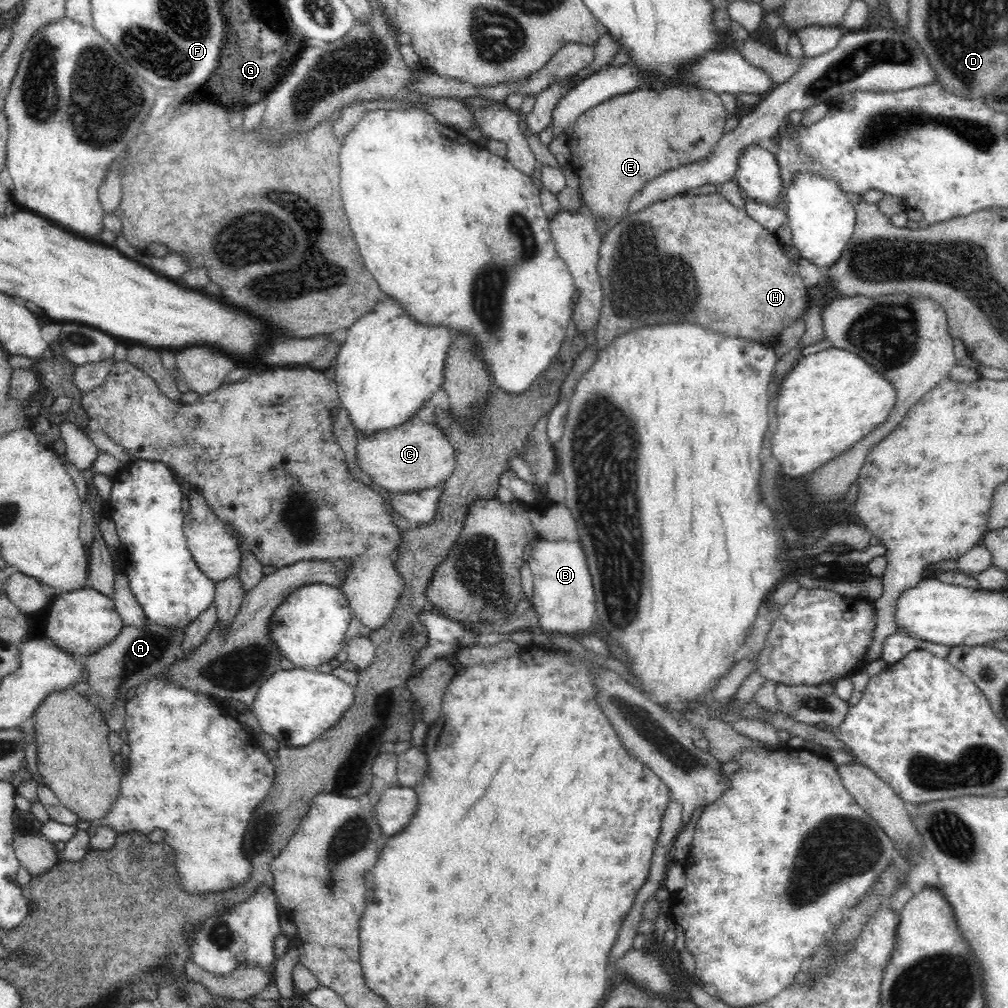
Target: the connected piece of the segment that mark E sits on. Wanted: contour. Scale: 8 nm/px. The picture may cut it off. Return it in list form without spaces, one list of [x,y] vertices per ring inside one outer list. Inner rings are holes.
[[[696,86],[676,88],[637,89],[626,95],[614,95],[583,111],[572,124],[567,142],[571,152],[571,167],[579,176],[579,193],[592,213],[606,217],[608,231],[627,215],[627,204],[636,191],[662,173],[700,161],[712,153],[724,134],[727,117],[722,101],[713,91]]]

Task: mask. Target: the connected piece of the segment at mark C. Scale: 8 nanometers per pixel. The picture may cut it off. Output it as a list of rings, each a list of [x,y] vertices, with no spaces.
[[[416,416],[402,424],[374,434],[358,434],[357,461],[364,474],[387,491],[411,491],[439,487],[450,478],[455,468],[452,445],[436,425],[420,421]]]

